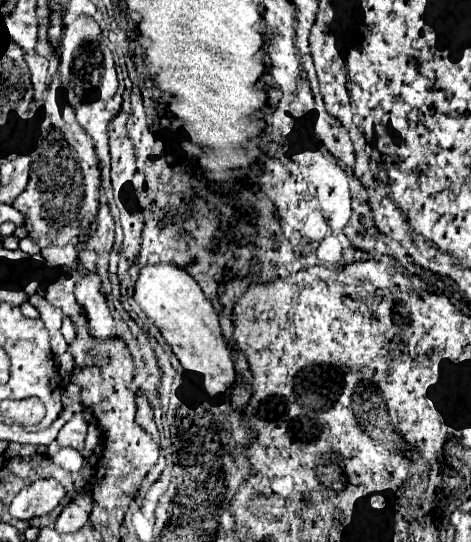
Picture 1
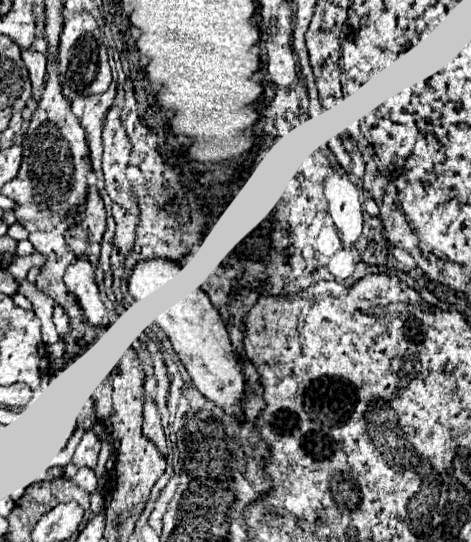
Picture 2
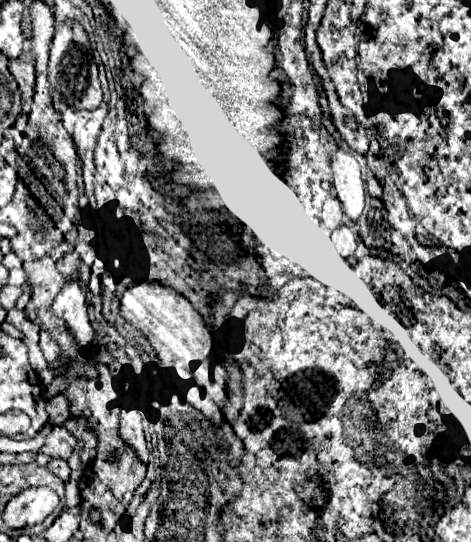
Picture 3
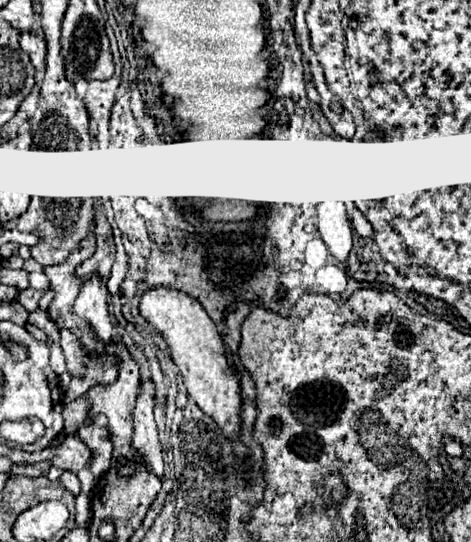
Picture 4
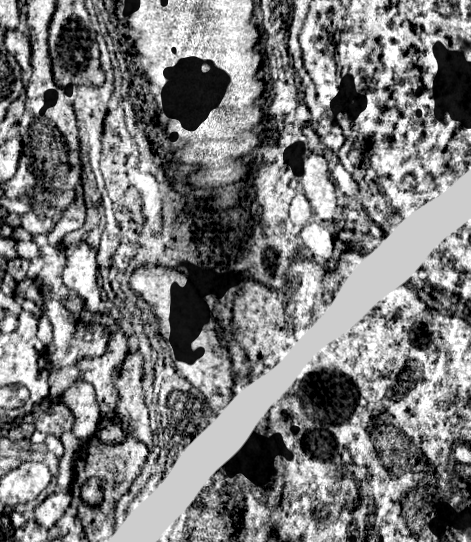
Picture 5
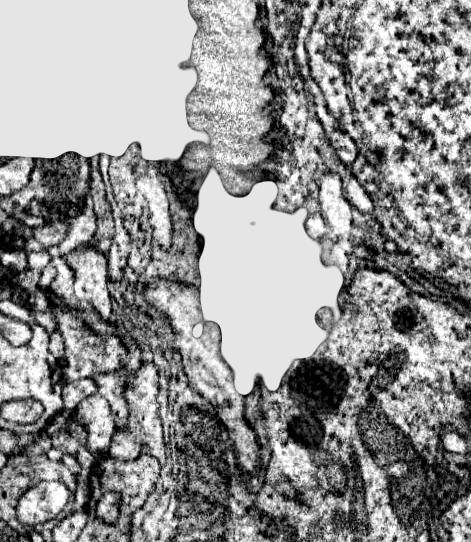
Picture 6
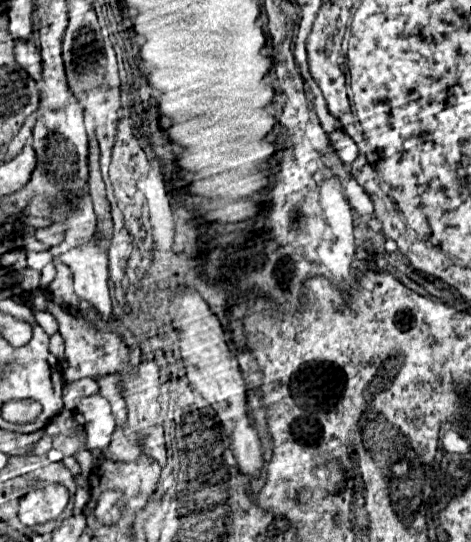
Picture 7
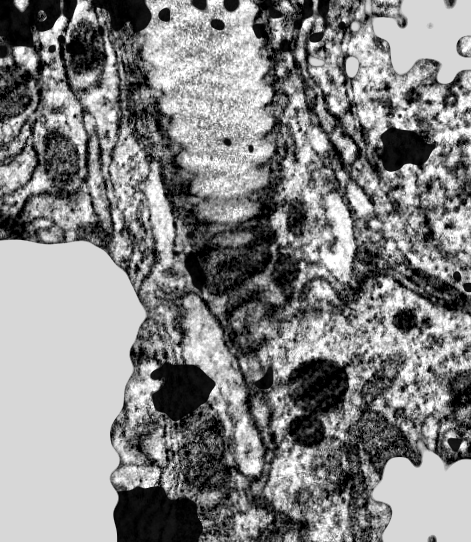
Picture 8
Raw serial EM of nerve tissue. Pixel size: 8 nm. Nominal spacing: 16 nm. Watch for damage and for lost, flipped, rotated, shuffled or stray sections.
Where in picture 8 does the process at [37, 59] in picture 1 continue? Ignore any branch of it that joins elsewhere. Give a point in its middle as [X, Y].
[25, 53]

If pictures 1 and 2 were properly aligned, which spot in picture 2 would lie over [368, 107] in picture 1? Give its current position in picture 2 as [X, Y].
[376, 117]

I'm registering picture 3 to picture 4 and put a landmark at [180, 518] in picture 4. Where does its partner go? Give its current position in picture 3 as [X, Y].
[164, 508]

